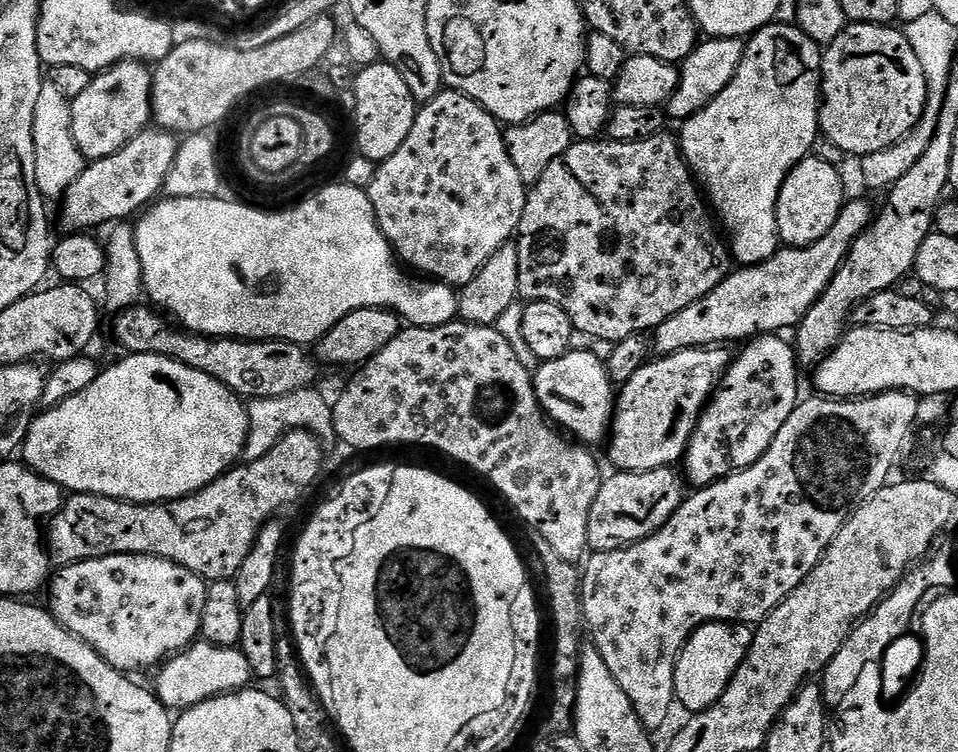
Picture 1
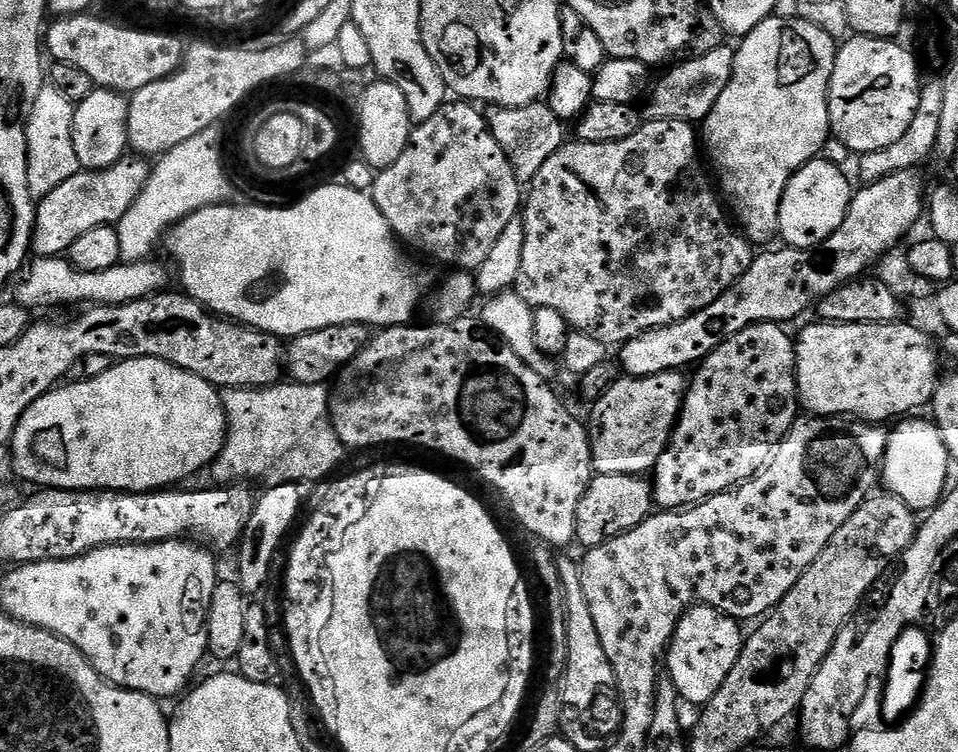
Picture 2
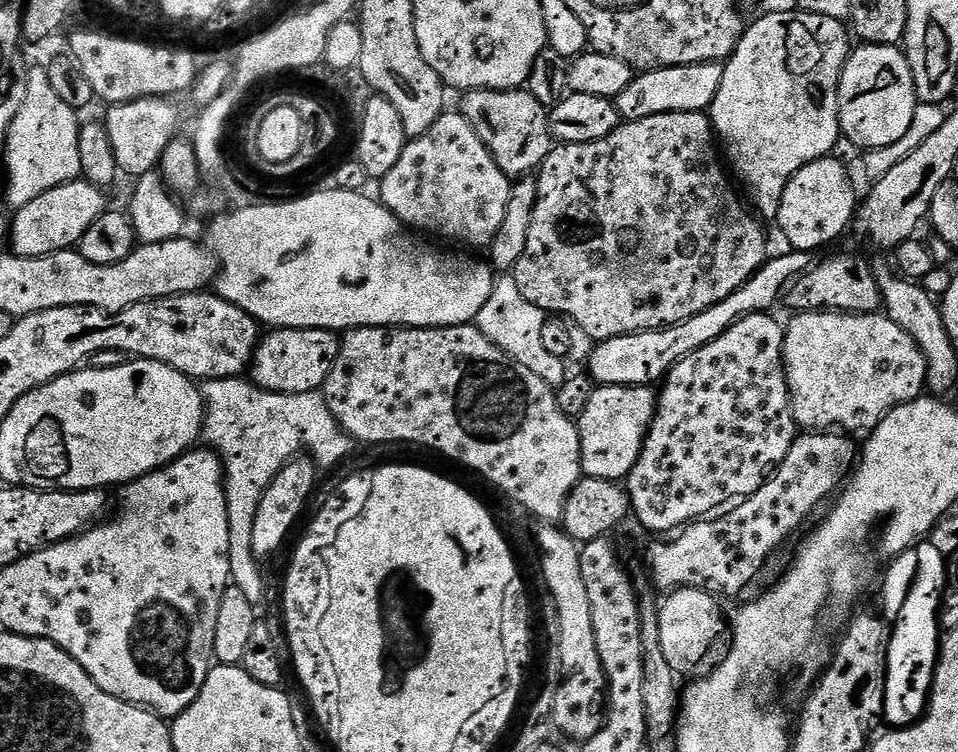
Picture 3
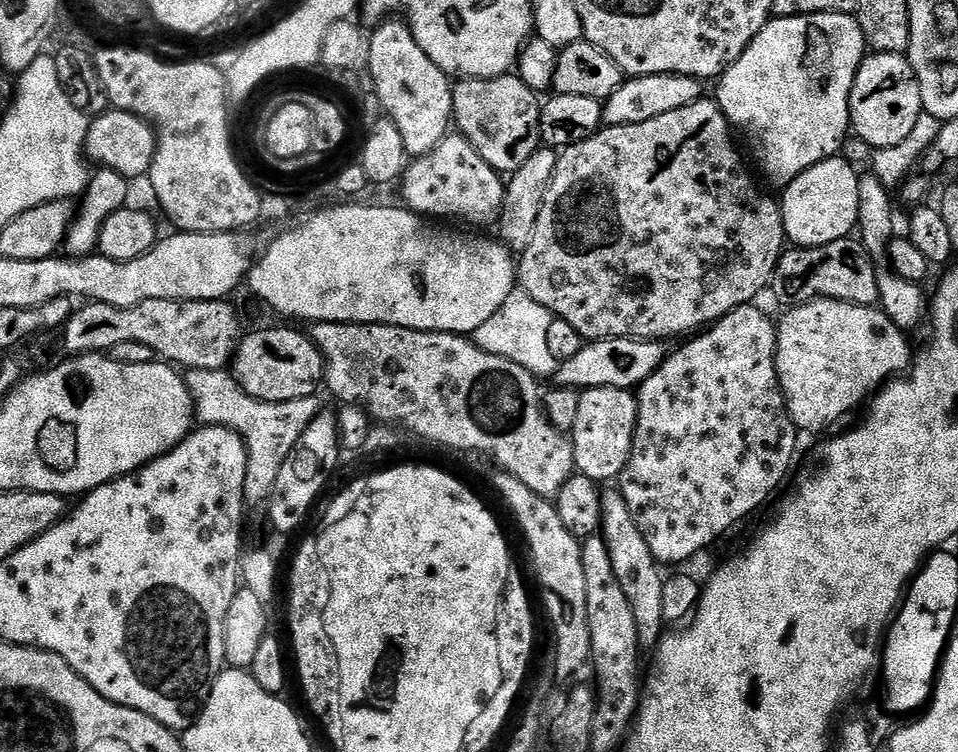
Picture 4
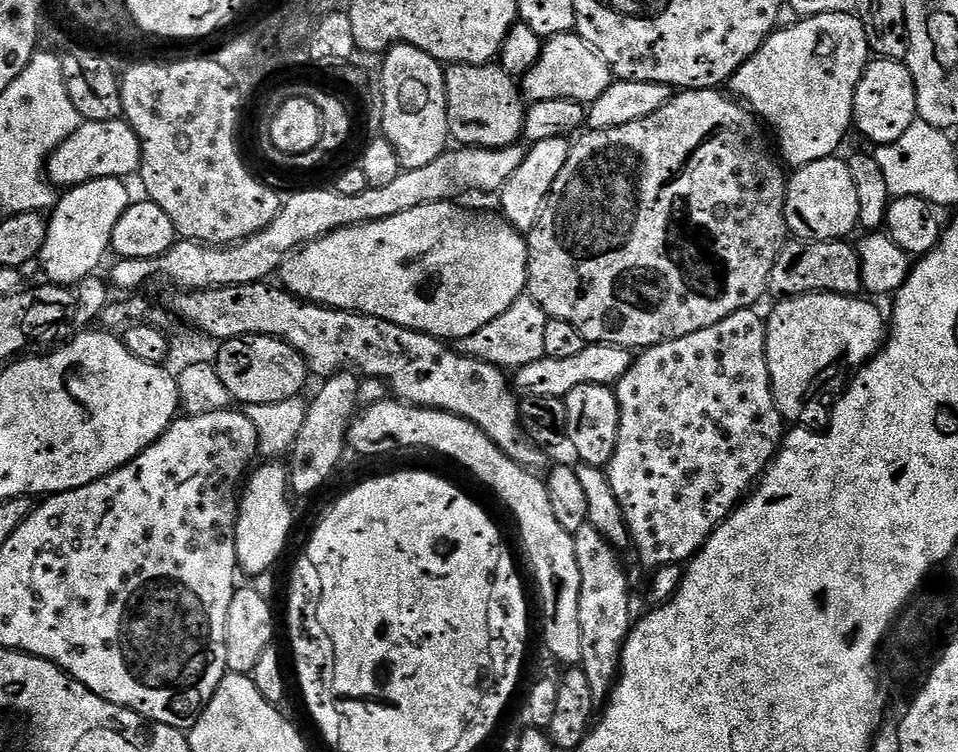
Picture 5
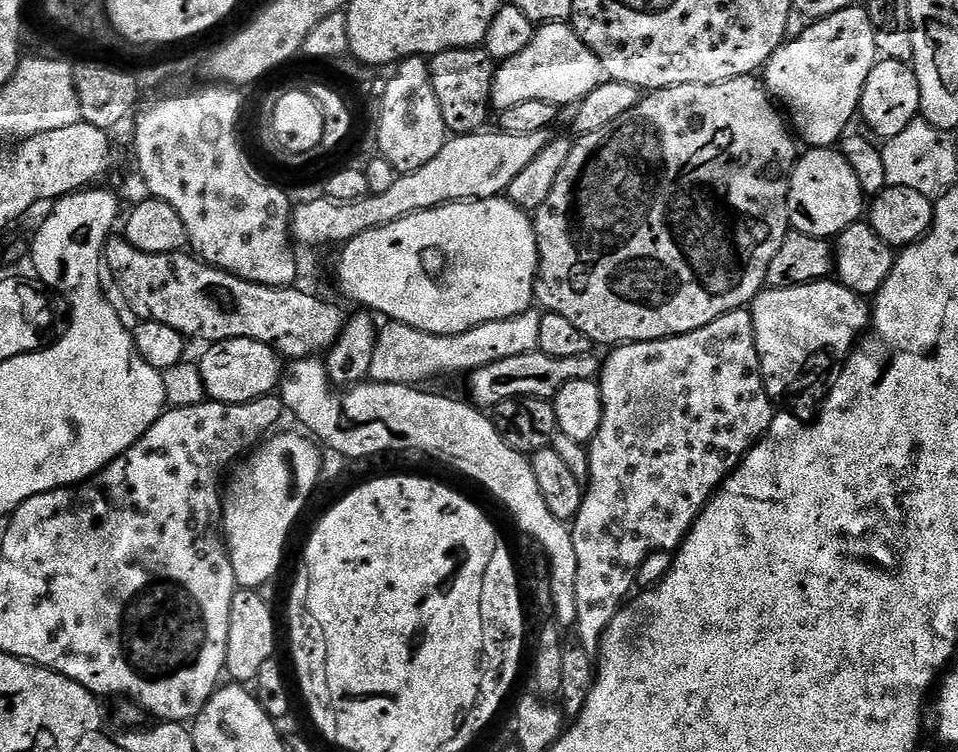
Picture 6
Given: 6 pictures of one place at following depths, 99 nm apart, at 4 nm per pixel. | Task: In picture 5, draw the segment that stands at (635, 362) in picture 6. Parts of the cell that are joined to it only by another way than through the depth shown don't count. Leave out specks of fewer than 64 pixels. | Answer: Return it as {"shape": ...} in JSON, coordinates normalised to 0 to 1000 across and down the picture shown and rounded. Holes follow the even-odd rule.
{"shape":[[[776,410],[762,418],[754,428],[745,434],[737,434],[737,439],[729,439],[724,444],[716,444],[716,449],[708,449],[699,455],[691,455],[682,463],[671,464],[661,477],[653,497],[641,512],[643,533],[647,541],[647,565],[645,566],[645,588],[637,614],[633,618],[637,648],[641,650],[641,662],[645,662],[645,673],[651,685],[659,722],[664,723],[664,734],[684,758],[693,750],[713,751],[730,734],[738,721],[741,710],[748,702],[768,672],[785,653],[787,645],[797,632],[799,625],[810,608],[814,589],[820,578],[820,560],[808,535],[806,509],[800,481],[800,431],[785,410]],[[616,695],[600,707],[599,737],[603,737],[603,758],[608,763],[608,790],[603,790],[603,827],[608,827],[608,875],[605,883],[613,906],[616,907],[617,922],[622,934],[634,932],[643,914],[643,902],[647,896],[647,871],[651,855],[662,828],[661,820],[656,820],[656,766],[647,751],[644,730],[640,729],[630,713]]]}

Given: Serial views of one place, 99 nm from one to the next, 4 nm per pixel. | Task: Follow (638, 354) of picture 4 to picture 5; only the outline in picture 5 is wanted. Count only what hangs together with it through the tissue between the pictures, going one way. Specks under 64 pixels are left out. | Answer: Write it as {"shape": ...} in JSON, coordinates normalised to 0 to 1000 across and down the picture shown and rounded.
{"shape":[[[611,456],[604,471],[595,476],[574,476],[567,473],[564,479],[553,481],[538,491],[537,515],[540,523],[547,527],[593,527],[599,513],[612,513],[613,511],[633,511],[641,513],[653,497],[653,492],[660,485],[662,473],[657,464],[640,457]]]}

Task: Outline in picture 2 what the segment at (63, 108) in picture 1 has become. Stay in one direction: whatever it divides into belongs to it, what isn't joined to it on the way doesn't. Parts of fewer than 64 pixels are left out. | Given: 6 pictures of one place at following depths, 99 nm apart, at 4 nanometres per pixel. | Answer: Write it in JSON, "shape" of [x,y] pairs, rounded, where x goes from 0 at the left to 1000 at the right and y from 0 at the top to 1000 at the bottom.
{"shape":[[[52,109],[47,110],[45,120],[40,125],[40,130],[31,146],[29,166],[27,168],[27,189],[29,190],[29,241],[31,242],[31,258],[35,263],[52,258],[52,253],[56,253],[56,247],[65,247],[65,242],[69,242],[69,237],[77,237],[77,231],[85,227],[81,205],[77,205],[76,148],[75,137]]]}

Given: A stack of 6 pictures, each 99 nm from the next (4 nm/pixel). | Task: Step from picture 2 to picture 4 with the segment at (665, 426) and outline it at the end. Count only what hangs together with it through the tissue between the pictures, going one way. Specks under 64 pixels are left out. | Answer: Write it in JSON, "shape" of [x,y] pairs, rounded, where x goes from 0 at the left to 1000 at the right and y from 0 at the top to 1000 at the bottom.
{"shape":[[[611,516],[605,521],[603,552],[595,576],[601,628],[623,641],[639,641],[647,634],[660,602],[664,581],[664,529],[653,516]]]}

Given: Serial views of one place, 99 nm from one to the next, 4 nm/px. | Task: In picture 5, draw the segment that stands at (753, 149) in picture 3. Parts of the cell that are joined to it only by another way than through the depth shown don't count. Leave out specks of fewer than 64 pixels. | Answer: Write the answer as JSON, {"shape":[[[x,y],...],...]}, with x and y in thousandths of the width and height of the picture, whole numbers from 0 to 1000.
{"shape":[[[876,16],[841,21],[831,33],[807,43],[802,55],[764,100],[762,122],[784,144],[803,172],[806,169],[810,174],[809,190],[817,217],[833,225],[838,218],[863,213],[876,203],[873,201],[881,180],[890,169],[891,125],[907,84],[906,52],[897,20]]]}

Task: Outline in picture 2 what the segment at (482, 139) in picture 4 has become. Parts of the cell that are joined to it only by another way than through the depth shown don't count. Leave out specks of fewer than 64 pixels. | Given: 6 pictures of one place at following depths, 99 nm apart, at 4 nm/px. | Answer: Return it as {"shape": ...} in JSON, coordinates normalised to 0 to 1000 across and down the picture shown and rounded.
{"shape":[[[561,136],[553,141],[541,141],[540,144],[514,141],[508,145],[507,158],[516,178],[516,189],[524,194],[524,205],[528,205],[545,247],[554,246],[562,226],[566,226],[567,218],[570,217],[570,210],[574,210],[574,205],[581,202],[591,189],[590,161],[580,156],[578,146],[574,146],[571,136]]]}

